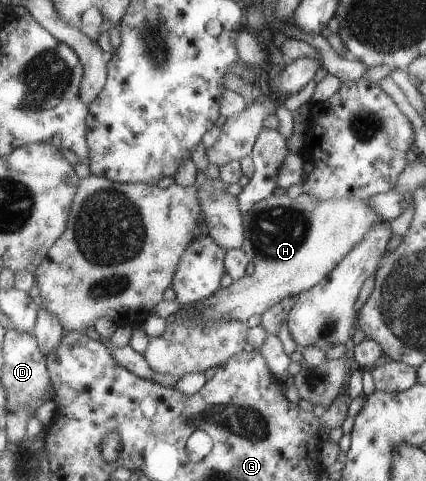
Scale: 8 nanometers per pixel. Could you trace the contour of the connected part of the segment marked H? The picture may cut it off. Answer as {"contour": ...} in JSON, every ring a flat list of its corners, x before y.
{"contour":[[299,194,295,198,283,195,269,195,259,200,250,211,241,216,243,232,246,240,244,244,253,250,251,263,253,271,251,275,243,275,238,280,232,281,227,287,217,288,211,295,214,299,205,298,206,309,202,309,202,315,207,318,237,318,239,321,247,320,254,313,261,314,269,306,285,299,285,297,297,296,301,291,306,291,325,279,336,265,339,265,343,256,354,247,355,244,370,232,374,225,382,224,382,219,375,213,365,200,359,198,329,198,319,200,316,197]]}

